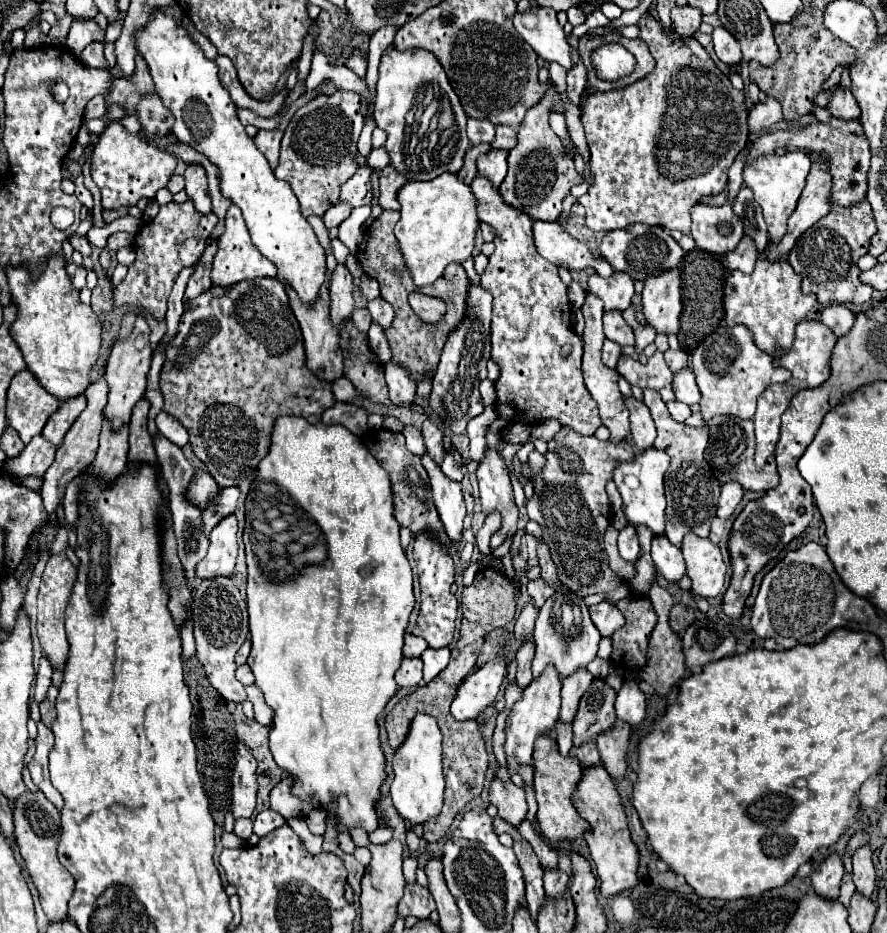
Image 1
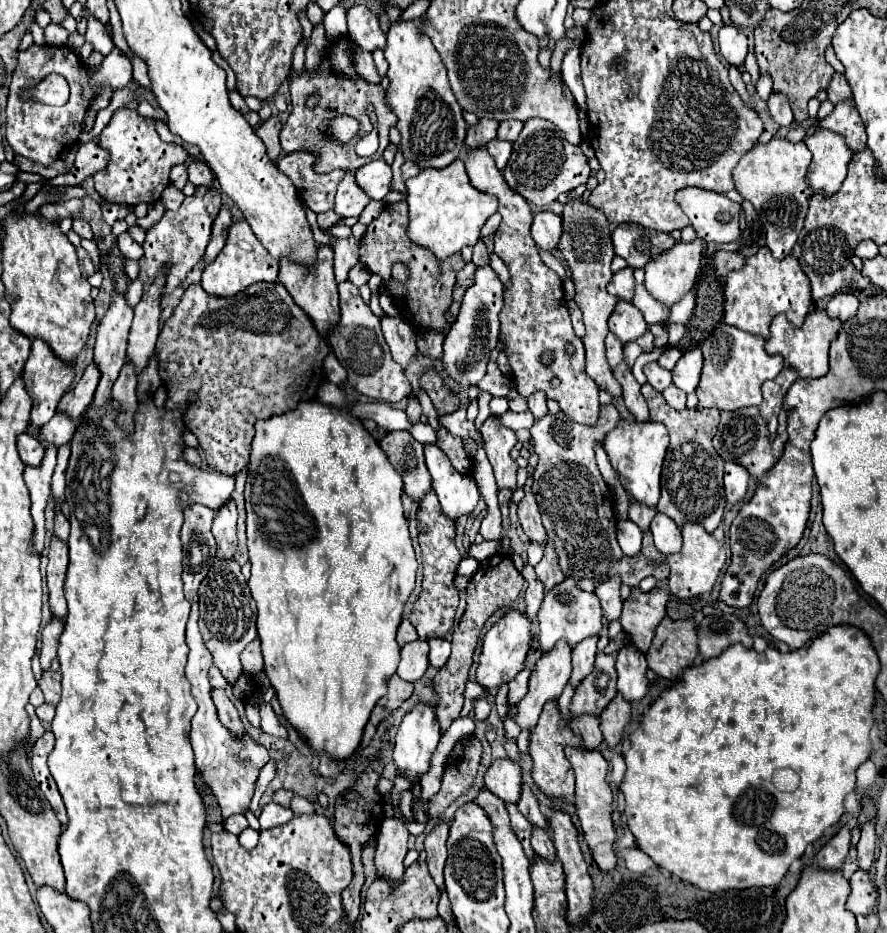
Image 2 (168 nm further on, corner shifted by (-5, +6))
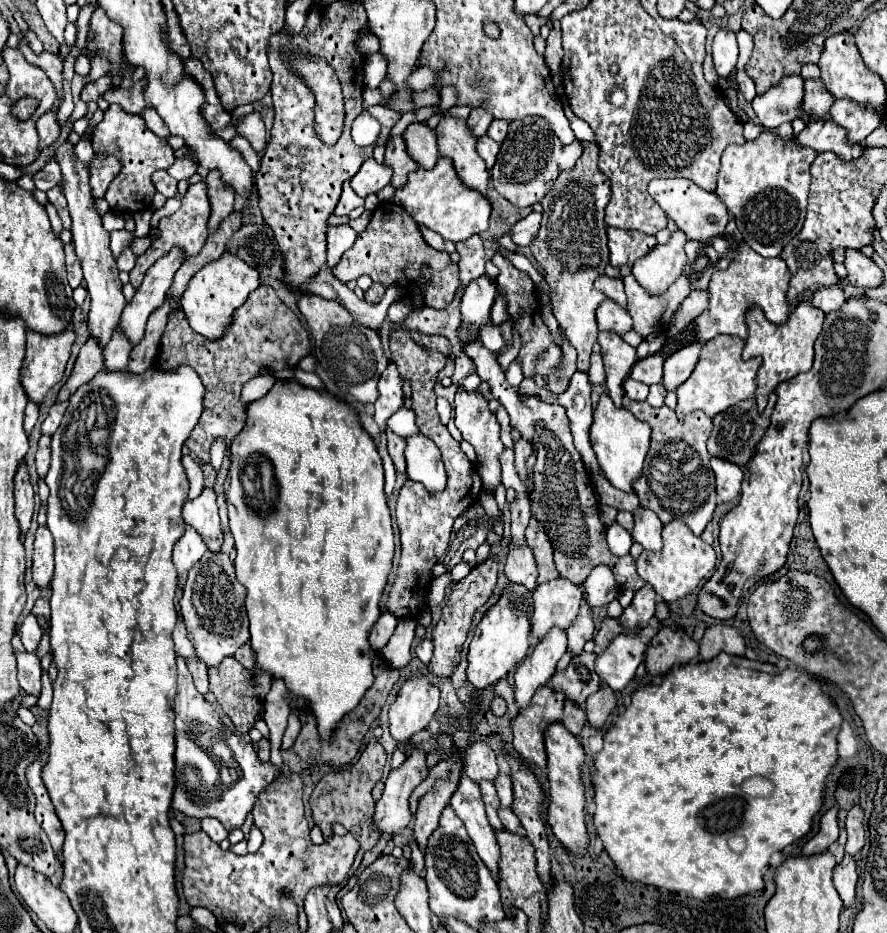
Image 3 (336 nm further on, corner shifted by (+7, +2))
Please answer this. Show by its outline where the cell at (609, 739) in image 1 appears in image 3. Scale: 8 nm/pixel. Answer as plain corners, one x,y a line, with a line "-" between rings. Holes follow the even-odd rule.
601,684
601,688
591,694
585,702
585,714
587,714
587,720
589,724
599,730
605,726
607,718
611,716
611,712
615,710
617,706
617,698
615,698
615,692
611,688
607,688
607,684

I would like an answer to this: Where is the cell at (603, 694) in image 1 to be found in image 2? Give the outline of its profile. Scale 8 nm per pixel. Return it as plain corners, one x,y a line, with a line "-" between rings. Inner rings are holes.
599,652
595,658
593,672
581,680
579,688
575,688
575,696
571,700
571,714
595,714
599,716
601,710
613,700
617,694
617,672
613,656

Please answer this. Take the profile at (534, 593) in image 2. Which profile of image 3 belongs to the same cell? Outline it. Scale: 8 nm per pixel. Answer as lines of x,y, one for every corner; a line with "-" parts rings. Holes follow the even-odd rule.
509,544
505,576
511,582
521,584
529,592
533,592
533,588
537,586
537,568
535,568
535,560
531,556
531,550
527,546
525,548
515,548
513,544

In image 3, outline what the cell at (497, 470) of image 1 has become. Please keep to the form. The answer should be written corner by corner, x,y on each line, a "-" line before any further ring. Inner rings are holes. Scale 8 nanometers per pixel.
459,390
455,394
455,426
461,430
463,438
475,448
479,464
477,464
477,472
481,476
483,488
495,490
501,484
501,454
505,450
503,442
499,440
499,422
495,418
495,414
487,408
487,400
483,396
479,396
477,392
465,392

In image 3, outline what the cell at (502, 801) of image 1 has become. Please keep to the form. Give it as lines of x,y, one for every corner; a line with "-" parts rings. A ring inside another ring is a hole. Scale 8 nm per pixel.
475,742
473,746
467,748
465,754
465,774
473,780
473,782
495,782
499,776
499,766
497,766
497,756
495,752
485,744
485,742

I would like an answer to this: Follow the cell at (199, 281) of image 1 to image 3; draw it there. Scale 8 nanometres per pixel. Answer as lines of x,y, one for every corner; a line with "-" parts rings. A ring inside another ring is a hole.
209,172
205,184
207,184
209,204
211,204
209,234
213,234
219,228
219,224
233,212
233,192
223,188
223,184
219,180
219,172

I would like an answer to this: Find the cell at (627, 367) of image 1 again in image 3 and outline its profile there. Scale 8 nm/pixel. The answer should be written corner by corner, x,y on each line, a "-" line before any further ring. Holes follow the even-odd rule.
627,378
625,384
623,384
623,388
625,388
625,394
627,394
631,400
645,400
647,394
649,394
649,386
643,384
643,382
637,382
637,380
633,380
633,378

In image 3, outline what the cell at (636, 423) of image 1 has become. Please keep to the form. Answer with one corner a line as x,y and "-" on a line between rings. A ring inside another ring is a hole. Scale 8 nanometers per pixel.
599,332
599,344
603,352
603,364
607,372
607,390
615,406
623,406
621,400
625,396
623,392
623,380
629,376
633,364
637,362
635,348
629,346
619,334
615,332

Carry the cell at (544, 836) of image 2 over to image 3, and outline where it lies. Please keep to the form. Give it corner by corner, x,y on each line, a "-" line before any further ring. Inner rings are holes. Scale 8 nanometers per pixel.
501,808
501,810
499,810
499,818
501,818
501,822
503,822
503,826
505,826
507,832
511,832
511,834
521,834
521,836
523,836
523,832
521,832
521,822
519,822
519,818
517,818
509,808

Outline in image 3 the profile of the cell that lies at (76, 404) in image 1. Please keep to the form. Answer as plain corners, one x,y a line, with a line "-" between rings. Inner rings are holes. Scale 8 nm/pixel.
87,340
75,360
75,366
73,366
73,372
69,376
69,380
65,382
65,386
59,390
59,396
57,396
57,402
69,402
71,394
87,384
97,372
103,370
103,354
97,346
95,340

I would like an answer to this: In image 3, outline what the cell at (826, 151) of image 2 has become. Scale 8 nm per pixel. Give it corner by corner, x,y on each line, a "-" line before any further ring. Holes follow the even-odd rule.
829,118
811,120
805,126
805,130
797,136
797,142
805,148
813,148
817,154
819,152
835,152
843,160
853,160
863,152
863,146
849,144
843,128
839,128

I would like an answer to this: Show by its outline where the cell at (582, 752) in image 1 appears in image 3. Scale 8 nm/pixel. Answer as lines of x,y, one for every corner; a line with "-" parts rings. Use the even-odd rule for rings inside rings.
567,700
567,702
565,702
565,714
563,714
563,726
565,726
573,736
579,736
585,724
587,724
587,716
585,716
585,712
581,710
581,706
569,704
569,700

